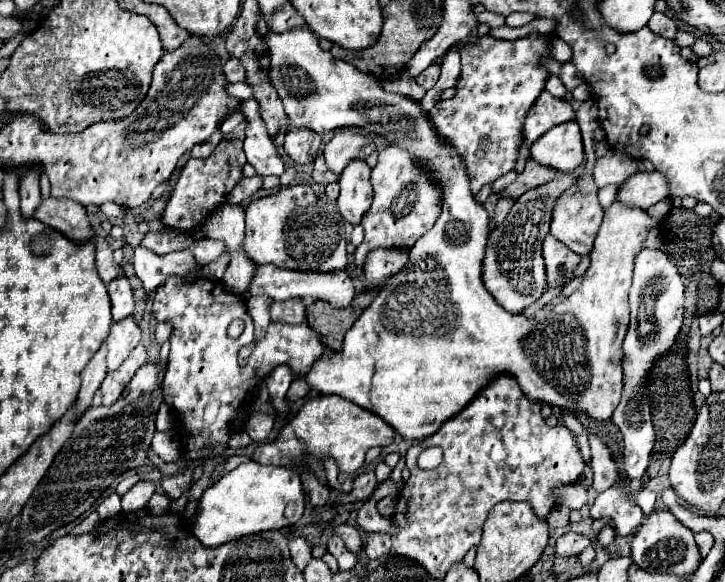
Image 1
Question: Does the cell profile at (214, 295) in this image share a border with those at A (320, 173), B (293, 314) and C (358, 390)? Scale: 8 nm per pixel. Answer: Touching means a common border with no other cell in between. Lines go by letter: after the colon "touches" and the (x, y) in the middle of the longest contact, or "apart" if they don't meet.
A: apart
B: touches (287, 323)
C: touches (314, 362)

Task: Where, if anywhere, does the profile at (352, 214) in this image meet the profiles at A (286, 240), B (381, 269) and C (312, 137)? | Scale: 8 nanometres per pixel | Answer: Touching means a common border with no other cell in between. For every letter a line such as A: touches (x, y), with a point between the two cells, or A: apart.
A: touches (339, 211)
B: apart
C: apart

